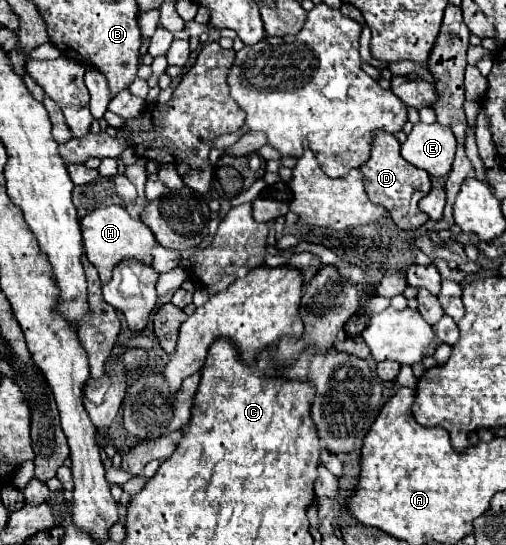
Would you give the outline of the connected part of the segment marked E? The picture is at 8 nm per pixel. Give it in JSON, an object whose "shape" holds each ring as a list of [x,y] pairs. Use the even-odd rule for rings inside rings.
{"shape":[[[416,123],[406,143],[402,145],[402,157],[410,165],[424,169],[432,177],[442,177],[450,173],[454,153],[456,137],[452,129],[446,129],[440,123]]]}

